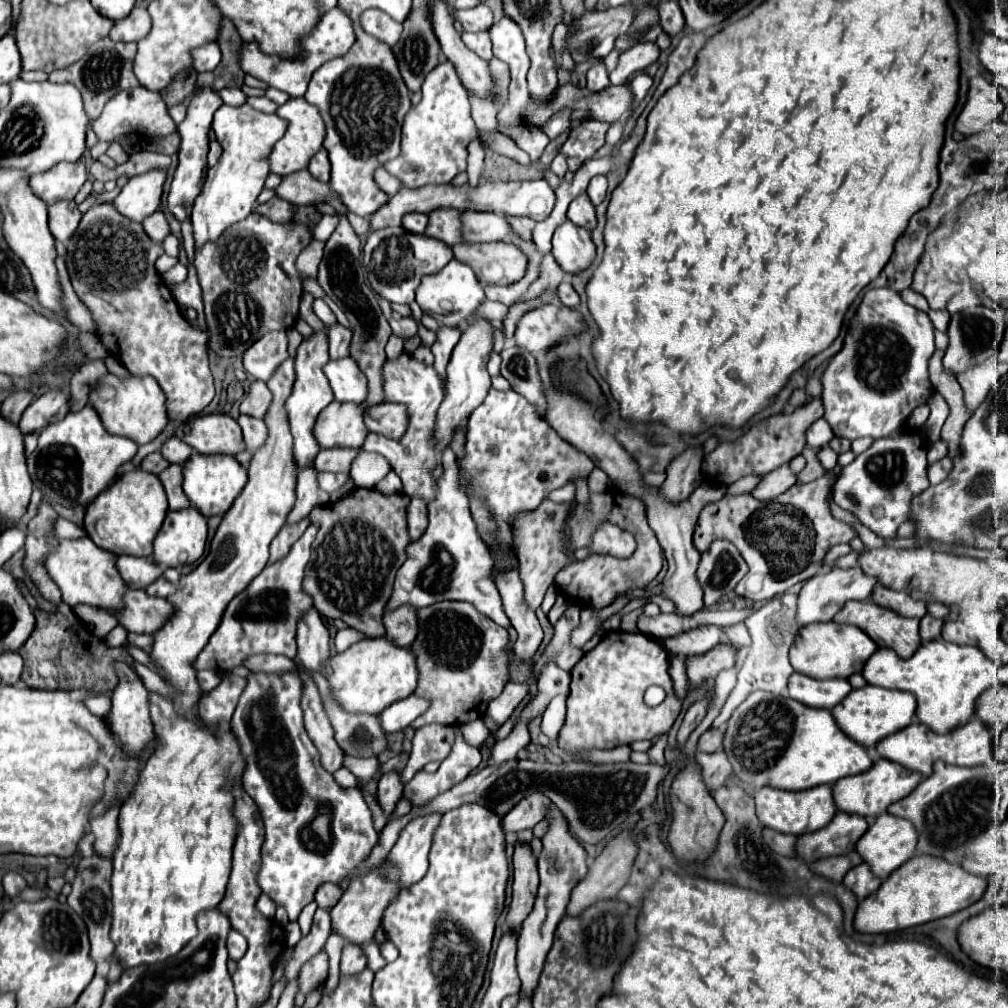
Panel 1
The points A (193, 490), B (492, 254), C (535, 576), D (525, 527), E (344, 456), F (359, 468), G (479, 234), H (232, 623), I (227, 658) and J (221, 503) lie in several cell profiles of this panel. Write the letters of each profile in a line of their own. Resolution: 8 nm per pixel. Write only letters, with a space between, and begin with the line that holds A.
A J
B
C D
E
F
G
H I

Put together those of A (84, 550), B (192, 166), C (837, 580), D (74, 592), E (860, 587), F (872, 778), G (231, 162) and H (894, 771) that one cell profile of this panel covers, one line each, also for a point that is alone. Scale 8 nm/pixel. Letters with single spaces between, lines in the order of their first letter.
A D
B
C E
F H
G

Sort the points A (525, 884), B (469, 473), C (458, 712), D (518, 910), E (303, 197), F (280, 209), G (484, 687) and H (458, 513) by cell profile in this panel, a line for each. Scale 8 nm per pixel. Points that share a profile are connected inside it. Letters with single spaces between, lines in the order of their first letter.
A D
B
C G
E
F
H

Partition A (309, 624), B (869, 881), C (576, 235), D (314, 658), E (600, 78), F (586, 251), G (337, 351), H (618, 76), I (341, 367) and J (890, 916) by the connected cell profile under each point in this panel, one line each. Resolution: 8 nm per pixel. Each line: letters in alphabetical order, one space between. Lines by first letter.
A D
B
C F
E
G
H
I
J

